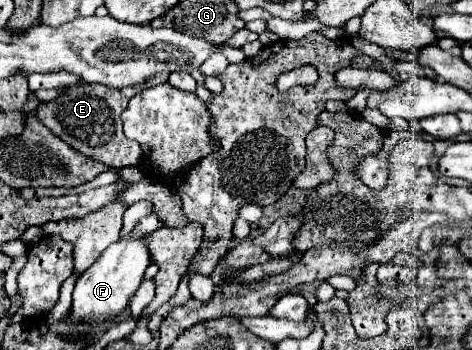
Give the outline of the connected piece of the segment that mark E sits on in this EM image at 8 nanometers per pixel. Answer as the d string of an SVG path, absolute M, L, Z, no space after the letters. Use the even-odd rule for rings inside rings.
M158 73L145 84L138 86L126 86L126 88L108 88L102 84L86 84L78 82L74 86L68 86L66 92L52 102L44 102L36 108L38 120L58 138L68 142L74 150L102 162L110 164L110 168L124 168L124 166L136 166L142 158L142 148L138 142L130 142L122 132L120 114L126 108L128 100L142 92L146 87L156 86L168 81L169 73Z

